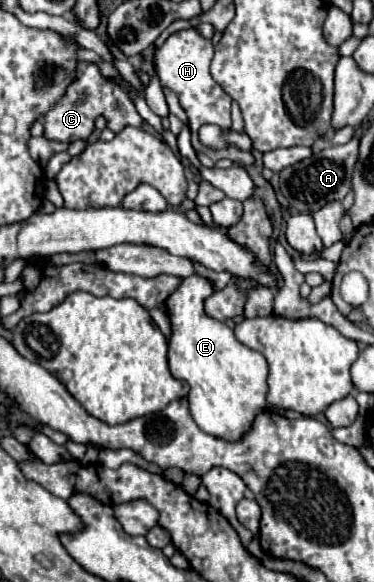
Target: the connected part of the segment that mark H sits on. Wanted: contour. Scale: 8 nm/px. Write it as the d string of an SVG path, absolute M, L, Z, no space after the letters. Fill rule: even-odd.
M195 28L183 30L183 32L177 32L177 34L169 36L167 42L161 48L157 48L155 56L153 56L155 74L157 74L159 82L161 82L161 86L169 88L179 98L181 108L187 112L187 124L191 128L191 142L193 142L195 152L203 152L215 162L221 160L221 158L229 158L235 164L253 166L255 158L253 158L251 152L243 152L243 150L237 150L237 148L227 148L227 150L221 150L221 152L213 152L209 148L203 148L197 142L197 130L199 130L199 126L203 126L207 122L209 124L219 124L221 128L229 128L231 126L231 114L229 114L231 112L231 98L213 80L213 76L209 72L211 60L213 60L213 44L209 40L205 40L203 36L199 36Z

